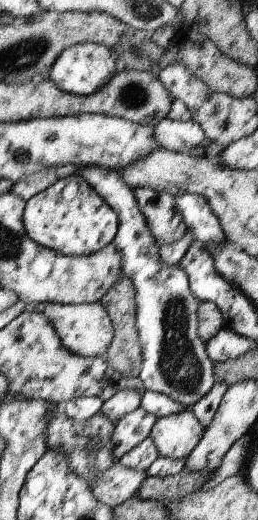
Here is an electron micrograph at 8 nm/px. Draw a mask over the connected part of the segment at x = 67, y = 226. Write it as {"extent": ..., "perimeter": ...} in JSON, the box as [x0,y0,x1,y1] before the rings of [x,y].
{"extent":[23,176,119,256],"perimeter":[[[81,176],[75,178],[80,186],[78,195],[72,201],[66,201],[62,190],[71,179],[60,179],[26,202],[23,225],[28,237],[41,247],[66,256],[88,256],[114,241],[119,229],[118,214]]]}

